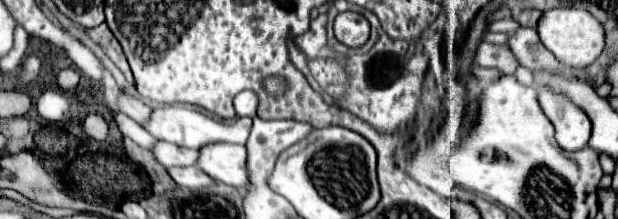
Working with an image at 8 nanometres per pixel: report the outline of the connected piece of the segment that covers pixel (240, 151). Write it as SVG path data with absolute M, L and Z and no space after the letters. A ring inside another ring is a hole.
M210 144L200 150L198 166L218 184L242 188L242 196L249 187L246 144Z

